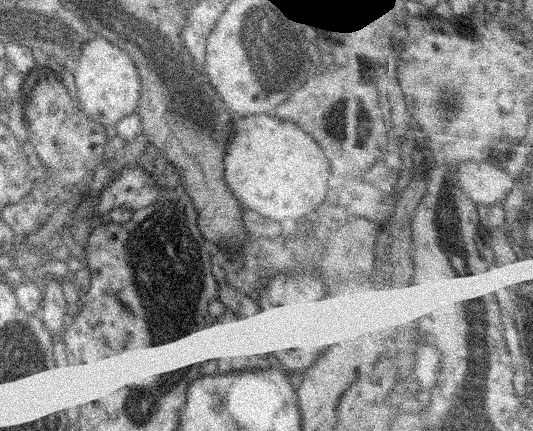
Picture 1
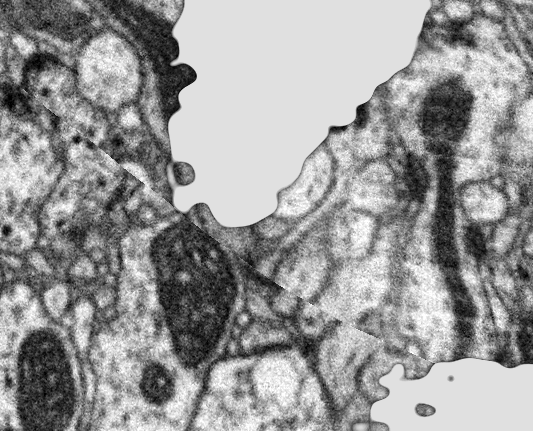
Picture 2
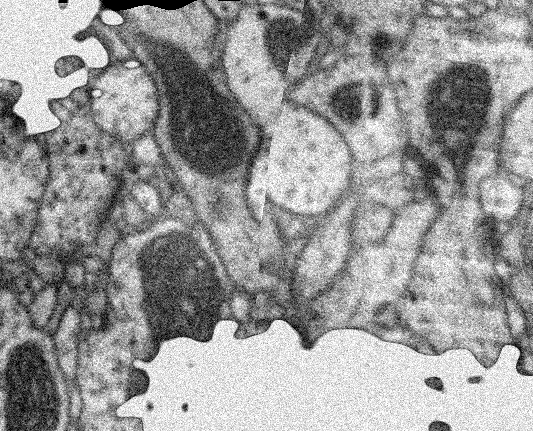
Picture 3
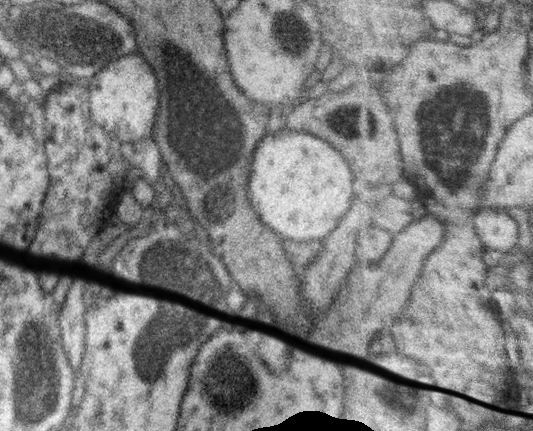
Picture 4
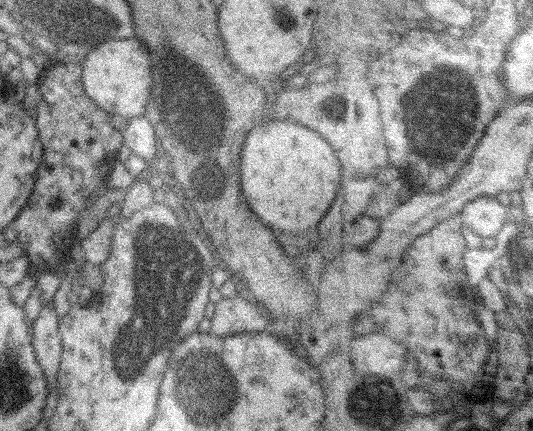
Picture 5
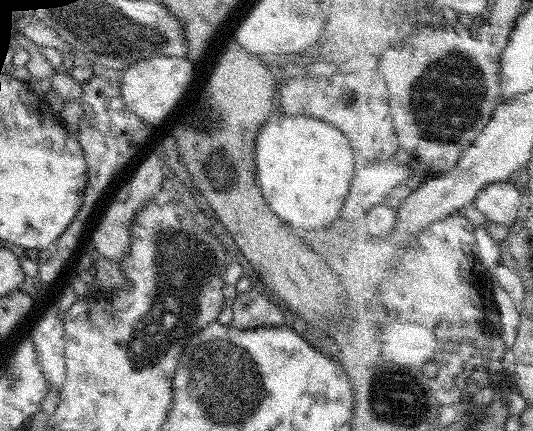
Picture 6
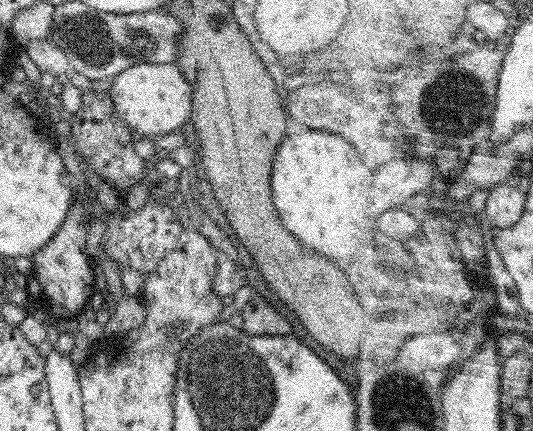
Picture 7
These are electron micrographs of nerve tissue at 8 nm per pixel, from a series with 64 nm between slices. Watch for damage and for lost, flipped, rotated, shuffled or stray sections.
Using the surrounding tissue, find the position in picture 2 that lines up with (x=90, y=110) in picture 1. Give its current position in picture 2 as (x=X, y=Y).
(x=88, y=93)

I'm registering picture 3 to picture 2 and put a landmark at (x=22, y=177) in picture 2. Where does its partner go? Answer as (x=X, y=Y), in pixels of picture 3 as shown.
(x=7, y=184)

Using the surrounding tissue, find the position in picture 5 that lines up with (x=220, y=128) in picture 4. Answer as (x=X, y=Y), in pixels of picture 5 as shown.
(x=208, y=107)

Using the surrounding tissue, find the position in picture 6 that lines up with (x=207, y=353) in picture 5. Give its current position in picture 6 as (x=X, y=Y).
(x=226, y=347)

